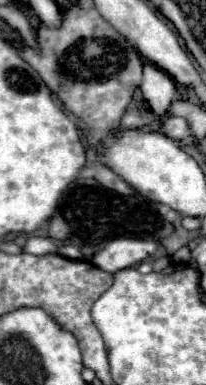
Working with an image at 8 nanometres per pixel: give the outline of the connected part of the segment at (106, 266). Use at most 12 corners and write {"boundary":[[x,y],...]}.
{"boundary":[[119,236],[93,264],[109,274],[143,262],[157,240]]}

